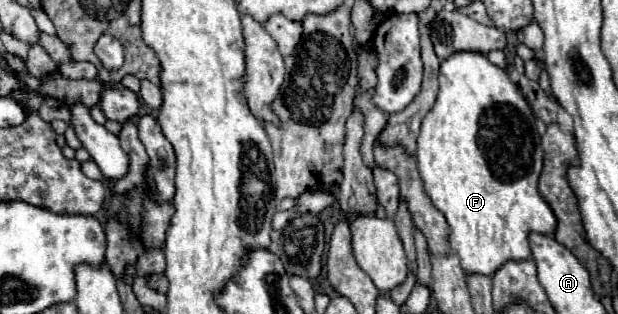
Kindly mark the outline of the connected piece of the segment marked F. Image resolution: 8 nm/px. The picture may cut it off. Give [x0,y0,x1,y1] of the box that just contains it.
[417,50,557,276]

